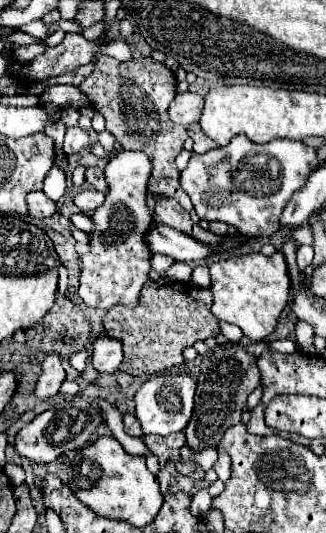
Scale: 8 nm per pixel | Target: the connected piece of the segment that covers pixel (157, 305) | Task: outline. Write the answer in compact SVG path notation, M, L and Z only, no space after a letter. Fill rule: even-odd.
M147 281L141 291L141 301L135 309L115 305L103 317L103 327L111 337L123 341L123 363L121 371L127 371L133 377L155 375L171 371L185 363L183 349L191 347L195 341L205 341L221 333L219 321L211 315L213 295L211 289L199 289L193 283L165 283L157 285Z

